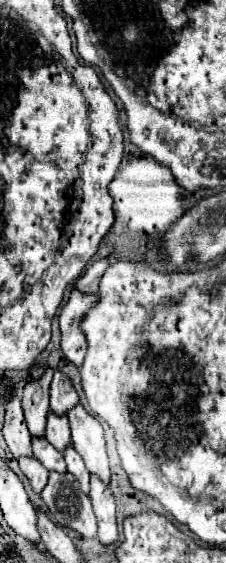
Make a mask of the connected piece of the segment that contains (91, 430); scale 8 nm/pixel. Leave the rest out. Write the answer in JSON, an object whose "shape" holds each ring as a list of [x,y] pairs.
{"shape":[[[82,405],[72,409],[68,413],[68,419],[72,429],[72,445],[84,459],[86,469],[90,471],[90,475],[100,477],[100,481],[108,485],[110,469],[108,469],[108,455],[100,421],[94,415],[86,413]]]}

